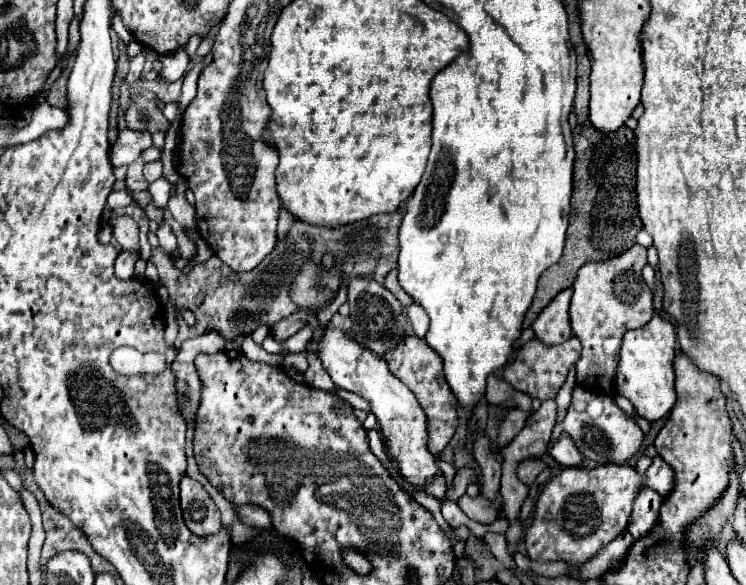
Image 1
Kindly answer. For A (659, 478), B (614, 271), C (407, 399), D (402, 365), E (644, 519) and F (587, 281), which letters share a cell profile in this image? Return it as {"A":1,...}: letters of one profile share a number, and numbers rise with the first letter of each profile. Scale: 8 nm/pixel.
{"A":1,"B":2,"C":3,"D":4,"E":5,"F":2}

